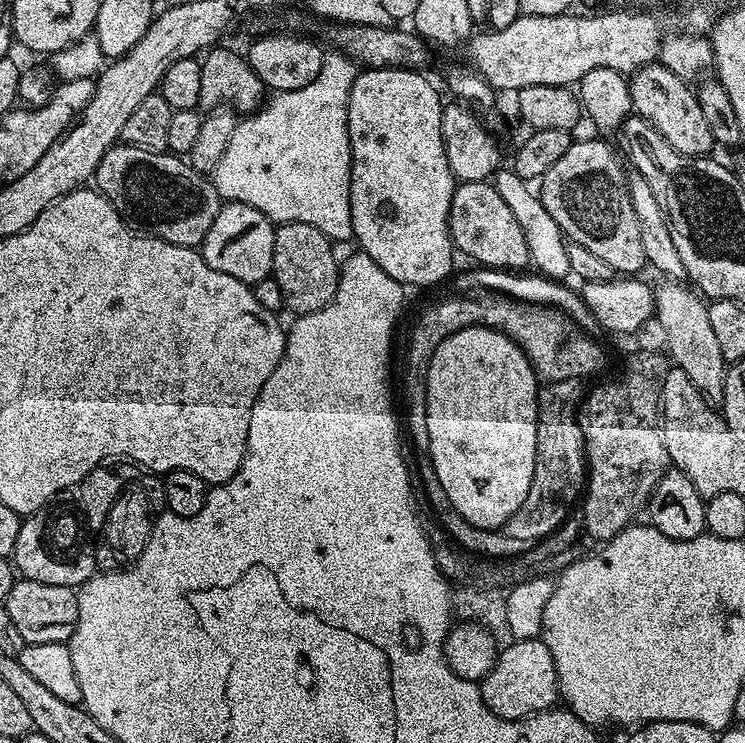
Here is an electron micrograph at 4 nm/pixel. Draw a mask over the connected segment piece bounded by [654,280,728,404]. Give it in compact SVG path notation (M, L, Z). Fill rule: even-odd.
M665 281L654 292L656 322L658 320L670 350L671 361L690 378L709 403L718 404L724 398L725 374L728 362L722 358L722 350L710 327L707 303L695 292L684 288L677 281Z

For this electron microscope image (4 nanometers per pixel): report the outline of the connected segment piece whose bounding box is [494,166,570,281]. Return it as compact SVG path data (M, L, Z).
M507 166L501 167L495 173L494 183L502 202L506 202L506 206L510 206L518 226L522 226L522 234L526 238L529 265L539 275L547 276L549 280L563 281L570 273L569 241L566 239L564 231L558 226L558 222L554 222L554 218L550 218L546 206L542 206L533 185L529 181L523 180L519 174Z

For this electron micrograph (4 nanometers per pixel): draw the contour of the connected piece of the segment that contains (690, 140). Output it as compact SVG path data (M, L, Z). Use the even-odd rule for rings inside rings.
M653 62L631 73L630 98L633 113L650 122L654 130L658 130L658 134L662 134L662 138L666 138L666 142L674 146L674 150L687 156L708 156L711 153L714 141L710 126L706 126L702 106L698 106L695 91L685 81L664 68L663 64Z

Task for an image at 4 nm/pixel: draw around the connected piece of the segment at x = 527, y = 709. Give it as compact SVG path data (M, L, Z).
M516 638L509 648L499 649L496 665L490 674L479 681L478 687L484 705L494 714L507 720L524 720L539 712L549 711L552 703L557 703L560 695L558 674L554 670L554 658L550 658L550 650L546 650L543 639Z

